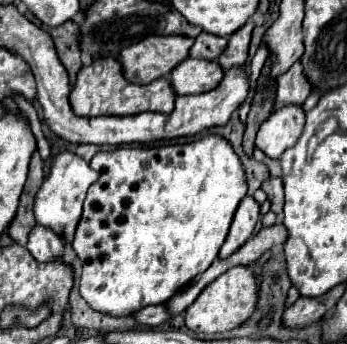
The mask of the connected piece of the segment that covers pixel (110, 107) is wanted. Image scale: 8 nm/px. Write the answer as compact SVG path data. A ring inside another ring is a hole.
M99 58L91 66L81 68L77 82L71 92L71 106L79 116L99 116L99 114L113 114L113 116L129 116L139 112L165 112L173 110L175 92L169 78L157 78L151 84L135 84L123 76L123 66L117 58Z

